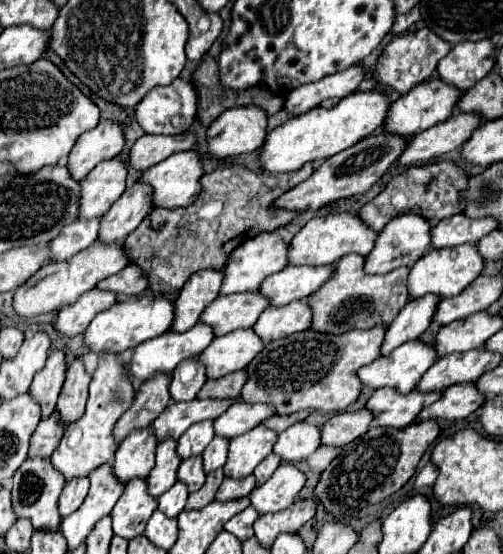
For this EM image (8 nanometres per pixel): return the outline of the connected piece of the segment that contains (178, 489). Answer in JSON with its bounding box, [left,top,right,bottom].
[158,481,188,517]

